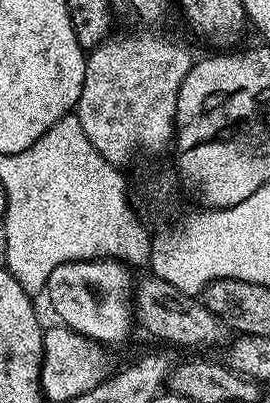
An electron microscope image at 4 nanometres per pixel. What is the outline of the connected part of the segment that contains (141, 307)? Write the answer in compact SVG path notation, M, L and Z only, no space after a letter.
M147 276L135 283L134 286L134 318L140 326L152 338L161 338L164 342L173 342L176 346L216 346L223 340L226 335L225 327L220 325L219 320L210 313L191 294L183 294L178 288L174 288L172 284L166 284L166 280L155 276Z

